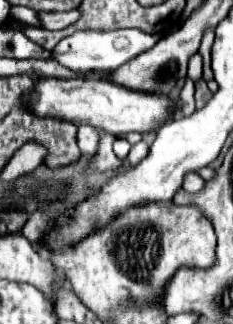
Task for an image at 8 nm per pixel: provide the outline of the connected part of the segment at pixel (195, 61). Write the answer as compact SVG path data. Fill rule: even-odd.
M196 53L190 57L187 71L188 78L192 78L194 82L198 82L202 78L202 64L202 57L200 57L199 53Z

